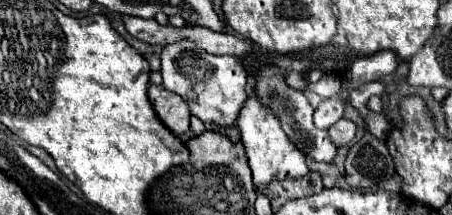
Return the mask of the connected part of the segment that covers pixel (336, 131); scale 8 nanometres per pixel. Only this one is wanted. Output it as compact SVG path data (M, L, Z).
M341 118L339 122L335 122L329 130L329 138L331 142L341 148L341 146L347 146L353 138L355 138L355 132L357 132L357 124L353 120L347 120L347 118Z

